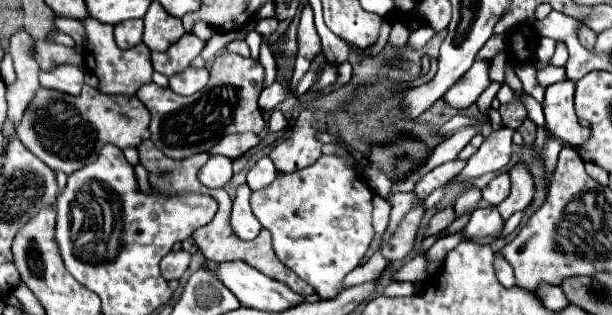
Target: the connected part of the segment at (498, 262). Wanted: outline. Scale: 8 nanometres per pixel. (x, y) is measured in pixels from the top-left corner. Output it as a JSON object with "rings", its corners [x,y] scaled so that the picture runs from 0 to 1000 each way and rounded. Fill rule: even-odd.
{"rings":[[[809,810],[809,873],[812,873],[812,886],[822,911],[838,911],[842,905],[838,854],[819,810]]]}

